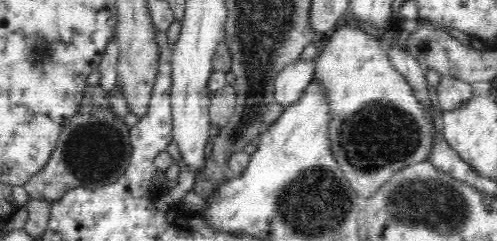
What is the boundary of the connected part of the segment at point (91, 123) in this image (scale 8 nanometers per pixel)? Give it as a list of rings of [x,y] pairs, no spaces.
[[[98,84],[86,87],[78,113],[62,130],[48,163],[24,185],[31,199],[56,202],[67,190],[81,184],[88,187],[111,184],[124,174],[132,152],[130,128],[124,117],[112,111],[108,98],[108,92]]]

